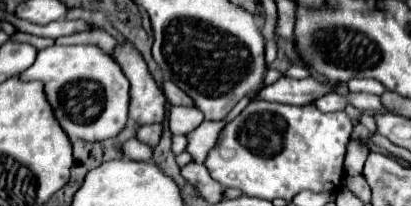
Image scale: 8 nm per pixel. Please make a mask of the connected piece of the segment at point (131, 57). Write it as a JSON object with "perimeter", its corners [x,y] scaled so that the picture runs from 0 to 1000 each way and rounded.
{"perimeter":[[[319,209],[290,218],[280,238],[285,306],[294,316],[304,374],[319,403],[319,500],[314,500],[314,568],[338,607],[358,597],[392,597],[401,558],[401,461],[387,442],[382,403],[367,383],[348,277]]]}

